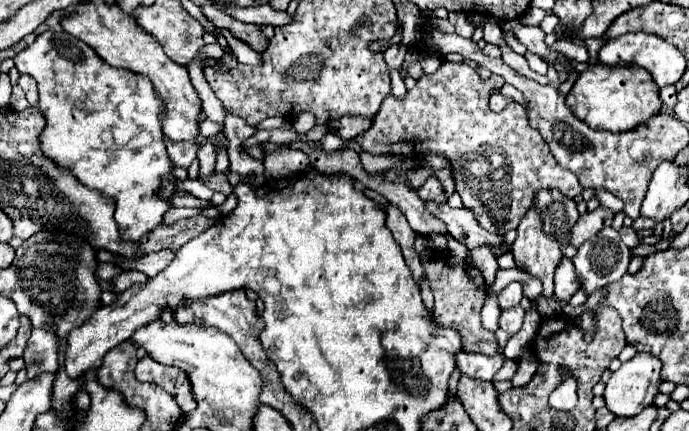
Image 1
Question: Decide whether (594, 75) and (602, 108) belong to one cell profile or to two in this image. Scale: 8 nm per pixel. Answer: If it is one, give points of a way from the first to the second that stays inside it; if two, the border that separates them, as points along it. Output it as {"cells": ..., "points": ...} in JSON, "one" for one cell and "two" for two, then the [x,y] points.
{"cells":"one","points":[[596,92]]}

